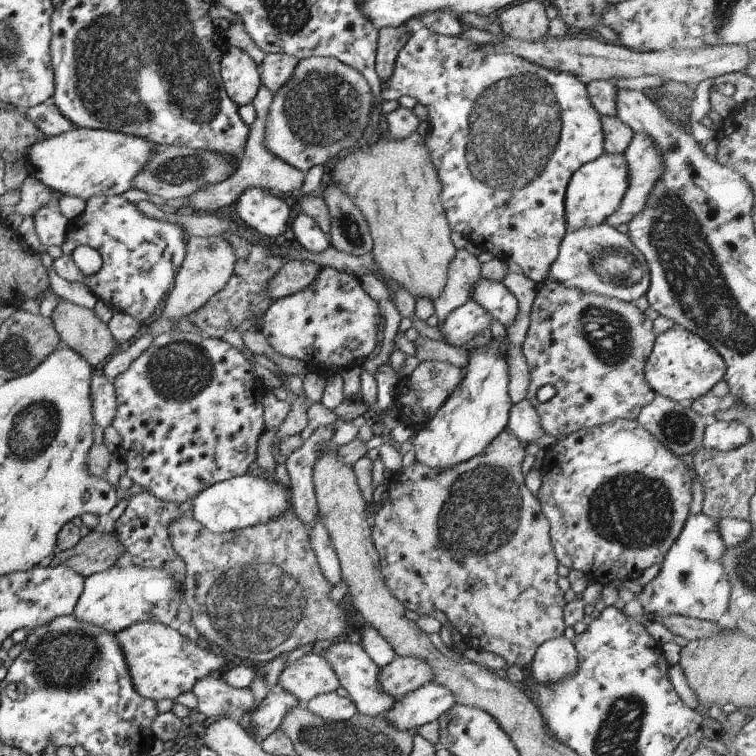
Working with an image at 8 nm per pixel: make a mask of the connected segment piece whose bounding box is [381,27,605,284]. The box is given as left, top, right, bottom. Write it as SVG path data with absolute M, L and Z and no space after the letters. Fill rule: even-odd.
M426 27L412 34L406 45L401 48L390 78L381 83L381 86L382 100L398 100L400 96L412 96L412 98L416 98L419 103L426 105L426 108L428 108L432 134L425 136L423 141L429 150L431 161L434 163L442 185L441 203L451 230L460 232L466 240L509 263L512 268L518 269L535 283L540 284L540 282L548 280L552 263L559 255L560 243L568 231L565 221L565 194L569 180L582 165L596 160L605 152L603 126L600 120L601 114L592 106L587 93L587 86L573 74L545 69L513 54L494 53L486 55L471 40L439 35L435 32L430 32ZM490 96L498 98L498 100L494 100L492 106L490 106Z

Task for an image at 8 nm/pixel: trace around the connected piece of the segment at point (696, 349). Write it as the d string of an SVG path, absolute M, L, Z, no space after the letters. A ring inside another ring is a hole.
M675 324L655 338L652 352L645 362L645 379L648 386L658 395L671 398L679 403L689 403L710 392L715 384L723 380L725 370L725 360L713 346L710 346L709 342L698 335L692 334L683 326Z

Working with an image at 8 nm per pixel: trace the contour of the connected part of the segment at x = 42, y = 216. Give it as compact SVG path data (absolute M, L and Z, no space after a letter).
M44 207L33 215L35 229L44 249L49 246L61 246L66 240L69 220L58 210Z

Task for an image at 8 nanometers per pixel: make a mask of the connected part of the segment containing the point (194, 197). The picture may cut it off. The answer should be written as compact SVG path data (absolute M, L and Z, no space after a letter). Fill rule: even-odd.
M260 84L252 105L256 110L256 120L249 126L249 137L245 148L240 156L238 168L226 180L203 186L200 190L193 192L186 197L188 204L184 207L185 211L191 212L214 212L234 204L234 200L238 198L247 188L260 187L268 189L272 192L282 192L285 196L289 196L294 190L301 188L304 182L305 172L294 168L291 164L284 162L278 155L272 154L265 145L266 132L266 117L269 112L271 102L273 101L275 93Z

